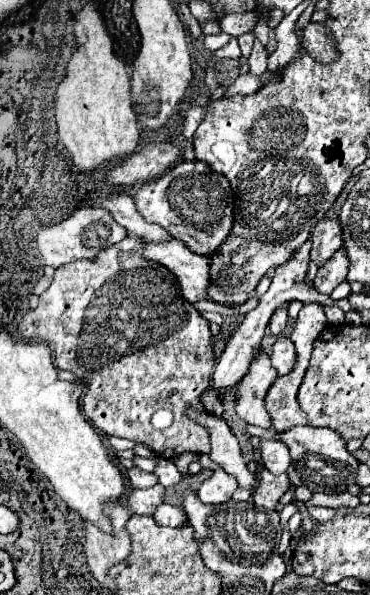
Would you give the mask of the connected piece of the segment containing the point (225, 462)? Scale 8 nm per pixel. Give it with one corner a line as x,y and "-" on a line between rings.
187,409
187,415
191,417
191,421
201,423
201,427
205,427
209,431
211,437
211,461
217,463
225,473
233,475
239,483
239,487
253,487
257,485
255,475
247,469
247,463
243,461
241,449
237,439
233,437
233,433
229,431
227,423
217,417
211,415
207,411
195,411
195,409

